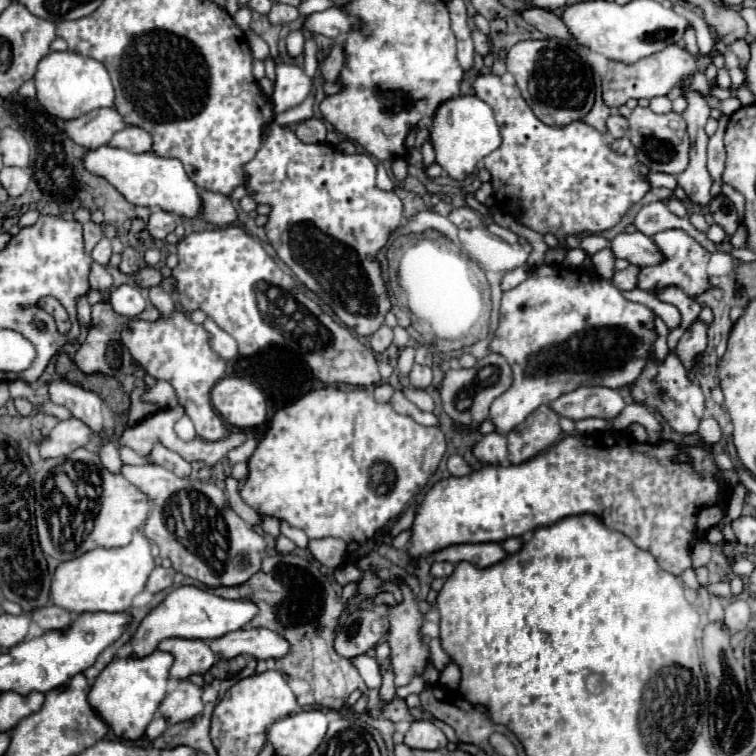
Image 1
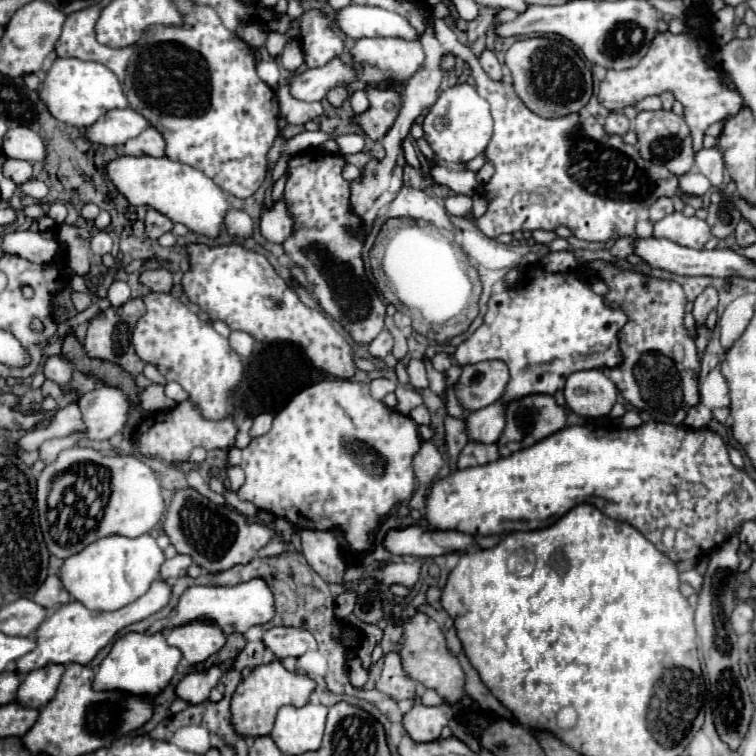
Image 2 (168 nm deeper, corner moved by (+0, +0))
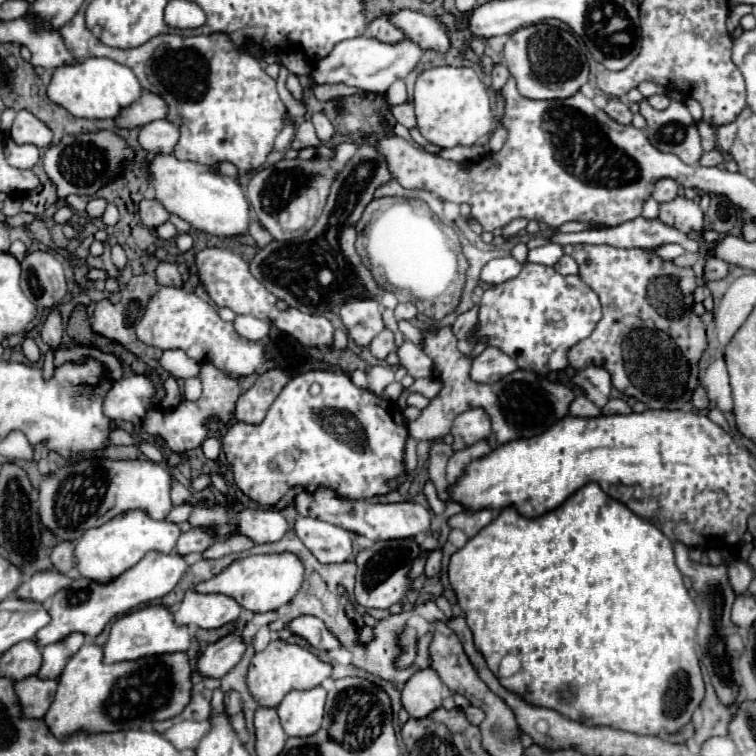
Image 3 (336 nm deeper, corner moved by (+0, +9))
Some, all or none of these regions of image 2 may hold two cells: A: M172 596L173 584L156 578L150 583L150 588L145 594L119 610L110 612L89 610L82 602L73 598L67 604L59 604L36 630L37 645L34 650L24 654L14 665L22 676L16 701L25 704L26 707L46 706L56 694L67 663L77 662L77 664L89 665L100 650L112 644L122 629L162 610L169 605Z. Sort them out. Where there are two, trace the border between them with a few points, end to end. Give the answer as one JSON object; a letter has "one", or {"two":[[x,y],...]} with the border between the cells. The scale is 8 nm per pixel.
{"A":{"two":[[65,665],[58,662],[46,663],[41,667],[31,669],[22,676]]}}

